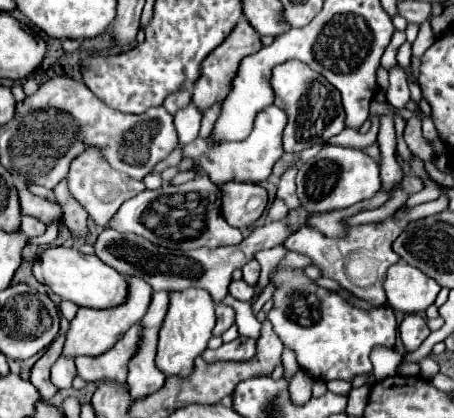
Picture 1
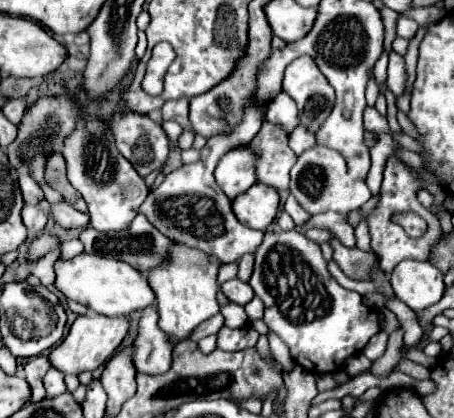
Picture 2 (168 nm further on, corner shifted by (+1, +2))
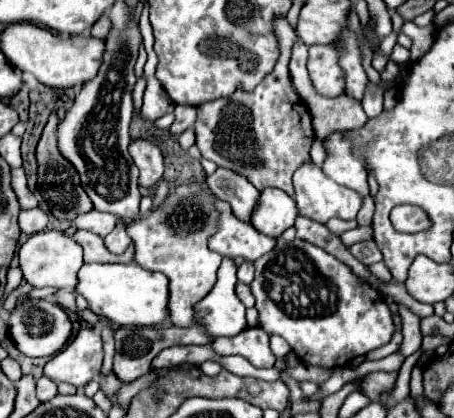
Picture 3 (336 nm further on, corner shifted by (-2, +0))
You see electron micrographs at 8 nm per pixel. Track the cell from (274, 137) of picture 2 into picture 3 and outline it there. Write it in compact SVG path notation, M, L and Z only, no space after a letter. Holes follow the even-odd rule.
M284 18L274 20L274 32L280 42L280 60L274 70L262 80L262 84L254 88L254 92L236 92L228 98L200 104L194 130L196 146L204 158L236 174L242 174L258 190L272 186L294 196L292 174L296 168L300 168L300 164L310 162L314 128L312 114L308 112L308 106L300 102L300 96L296 96L288 72L296 34Z

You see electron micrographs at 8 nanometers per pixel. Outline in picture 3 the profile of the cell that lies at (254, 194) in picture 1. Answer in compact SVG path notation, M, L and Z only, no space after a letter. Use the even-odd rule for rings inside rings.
M266 188L254 208L252 226L272 238L278 238L286 228L294 226L296 220L296 202L276 188Z

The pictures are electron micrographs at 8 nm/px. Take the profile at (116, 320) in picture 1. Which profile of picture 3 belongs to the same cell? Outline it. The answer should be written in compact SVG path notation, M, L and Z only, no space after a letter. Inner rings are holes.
M82 328L78 336L56 356L52 356L44 374L58 382L68 382L76 388L86 386L90 380L96 380L102 368L102 338L94 328Z

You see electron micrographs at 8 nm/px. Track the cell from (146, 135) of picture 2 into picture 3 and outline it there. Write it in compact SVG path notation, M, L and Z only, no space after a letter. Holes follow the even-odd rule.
M134 140L130 154L140 170L140 186L154 188L164 174L164 156L152 140Z

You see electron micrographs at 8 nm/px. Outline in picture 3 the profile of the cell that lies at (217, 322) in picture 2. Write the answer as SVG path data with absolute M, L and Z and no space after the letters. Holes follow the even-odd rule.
M122 326L116 330L114 340L116 340L116 354L114 354L114 374L124 382L132 382L142 374L148 374L152 370L152 360L154 356L174 344L206 344L204 338L204 328L200 326L190 326L190 328L176 328L176 326L158 326L158 328L128 328Z

